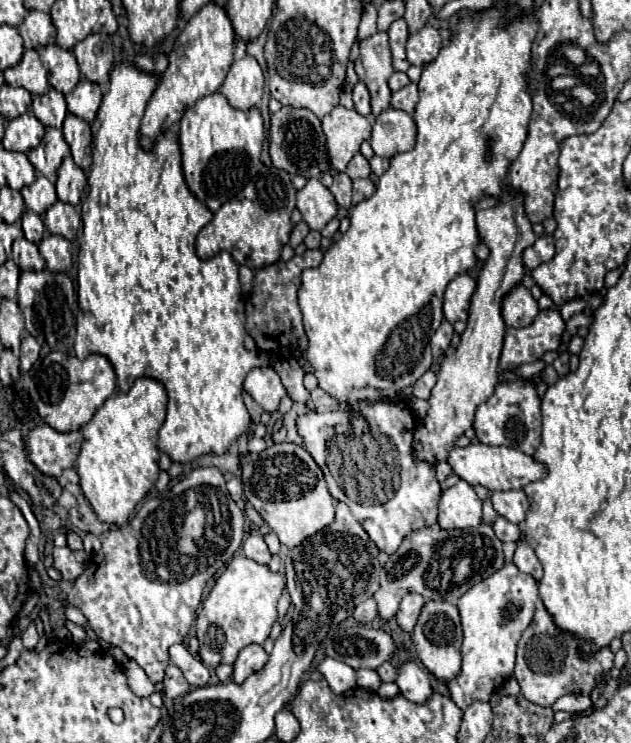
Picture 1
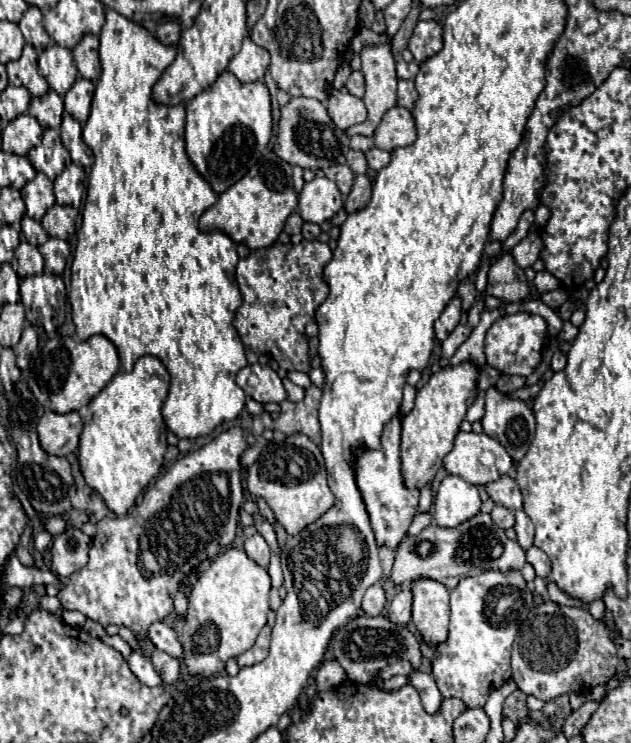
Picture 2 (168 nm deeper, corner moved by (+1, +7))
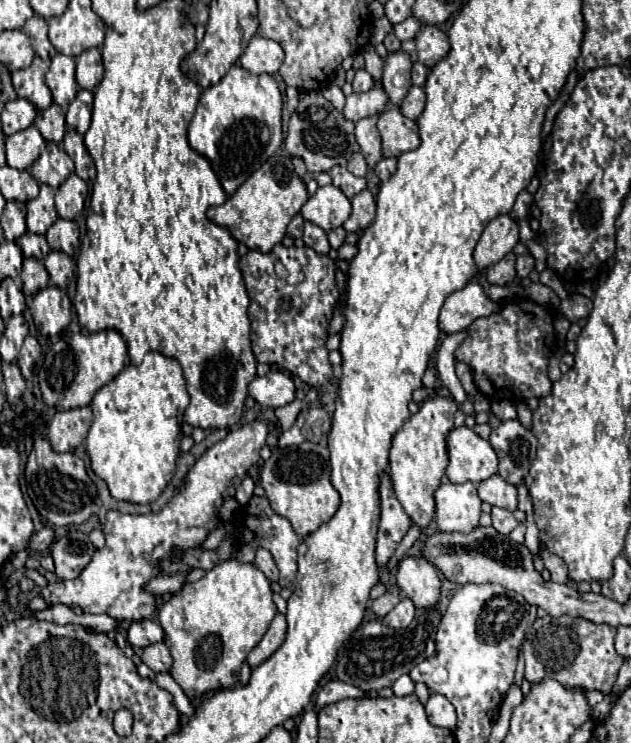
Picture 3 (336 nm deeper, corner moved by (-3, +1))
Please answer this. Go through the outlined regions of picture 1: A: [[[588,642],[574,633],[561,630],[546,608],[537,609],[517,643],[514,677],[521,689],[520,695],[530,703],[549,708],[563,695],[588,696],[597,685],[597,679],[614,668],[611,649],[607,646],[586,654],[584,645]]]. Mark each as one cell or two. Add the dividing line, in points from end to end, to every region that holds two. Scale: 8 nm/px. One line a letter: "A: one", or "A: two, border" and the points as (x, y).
A: one

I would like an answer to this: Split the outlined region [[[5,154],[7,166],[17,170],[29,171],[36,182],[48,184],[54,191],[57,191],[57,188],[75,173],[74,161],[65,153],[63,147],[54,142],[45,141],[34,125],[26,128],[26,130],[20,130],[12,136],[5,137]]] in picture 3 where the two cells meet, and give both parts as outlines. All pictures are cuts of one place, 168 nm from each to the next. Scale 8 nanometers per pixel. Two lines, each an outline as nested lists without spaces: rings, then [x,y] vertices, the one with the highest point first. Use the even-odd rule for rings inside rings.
[[[34,125],[5,137],[7,166],[29,171],[32,164],[45,151],[46,143],[47,141]]]
[[[47,142],[45,151],[32,164],[29,173],[36,182],[48,184],[50,188],[57,191],[57,188],[75,173],[75,164],[61,145]]]

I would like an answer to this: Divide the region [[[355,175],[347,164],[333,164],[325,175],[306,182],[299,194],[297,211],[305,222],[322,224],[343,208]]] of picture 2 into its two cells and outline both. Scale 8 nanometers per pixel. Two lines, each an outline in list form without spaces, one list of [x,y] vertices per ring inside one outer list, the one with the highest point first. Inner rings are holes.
[[[333,164],[333,166],[326,169],[325,178],[335,182],[338,190],[342,193],[342,197],[345,198],[351,192],[355,175],[347,164]]]
[[[316,175],[304,184],[299,194],[297,211],[305,222],[319,225],[331,221],[344,204],[344,197],[335,182],[325,178],[325,175]]]

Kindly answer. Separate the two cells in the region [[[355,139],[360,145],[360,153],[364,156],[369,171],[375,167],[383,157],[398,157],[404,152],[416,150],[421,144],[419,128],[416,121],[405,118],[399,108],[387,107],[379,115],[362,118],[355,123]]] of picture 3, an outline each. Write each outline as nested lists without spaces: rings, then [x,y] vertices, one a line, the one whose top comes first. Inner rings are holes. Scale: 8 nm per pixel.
[[[387,107],[379,113],[376,129],[381,138],[382,157],[398,157],[421,144],[416,121],[405,118],[399,108]]]
[[[379,115],[362,118],[355,123],[355,139],[360,145],[360,153],[364,156],[369,171],[375,170],[382,157],[381,138],[376,129]]]

